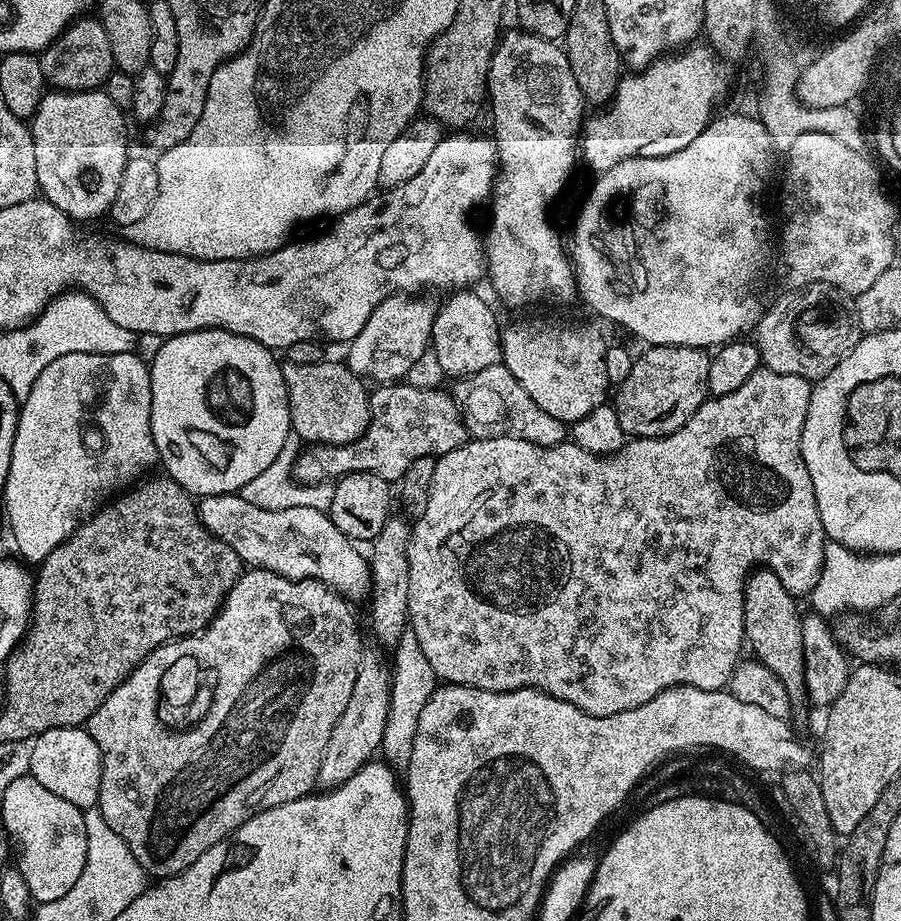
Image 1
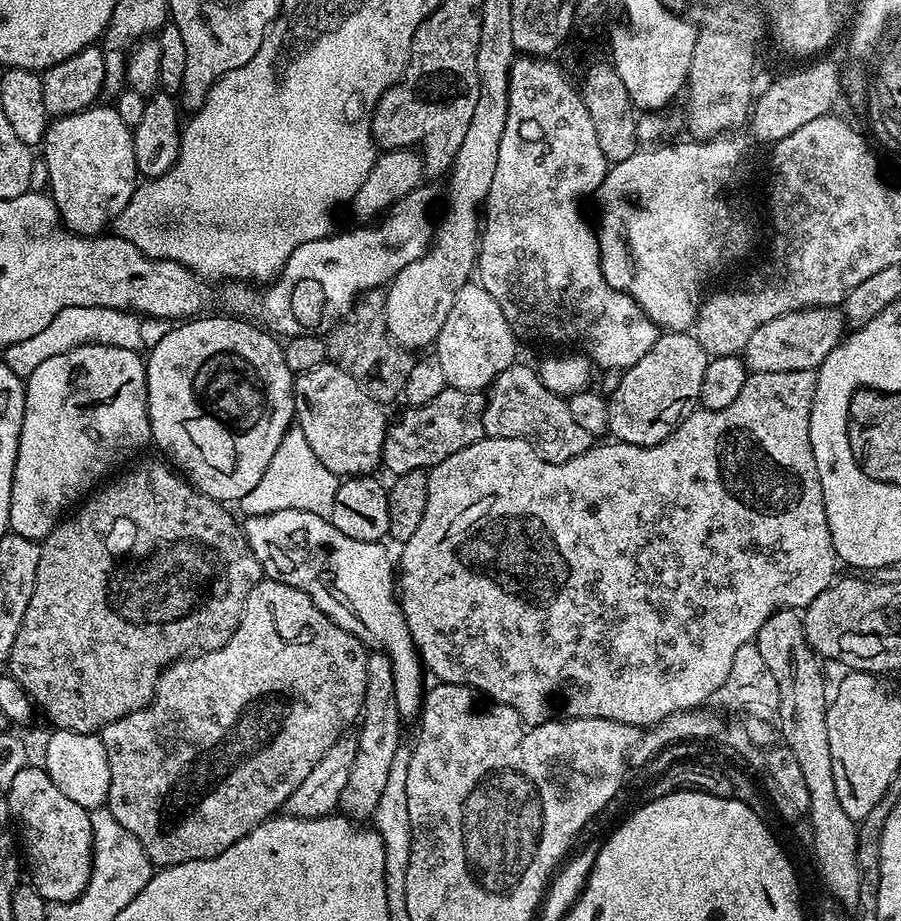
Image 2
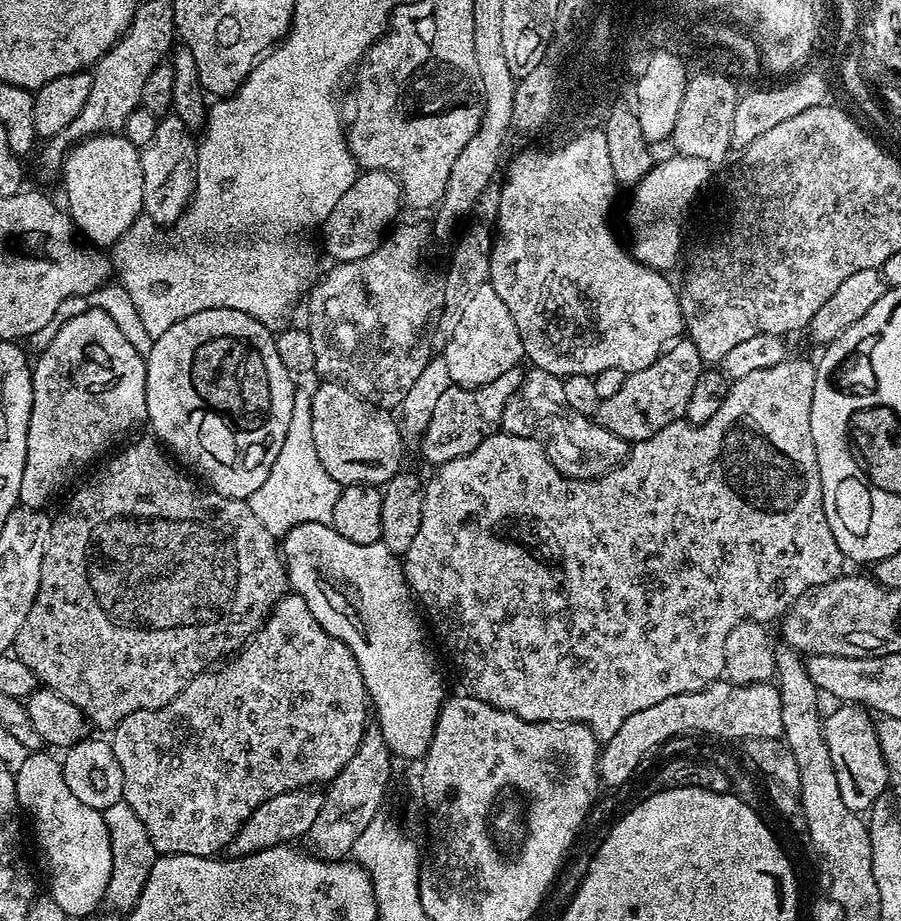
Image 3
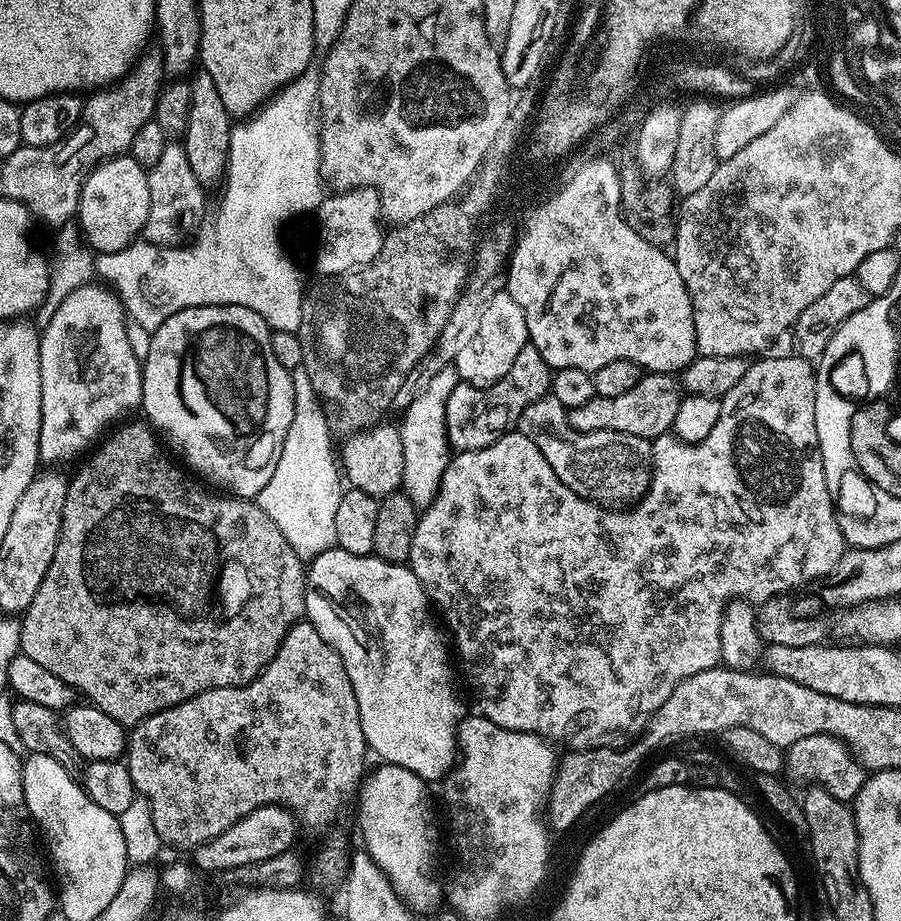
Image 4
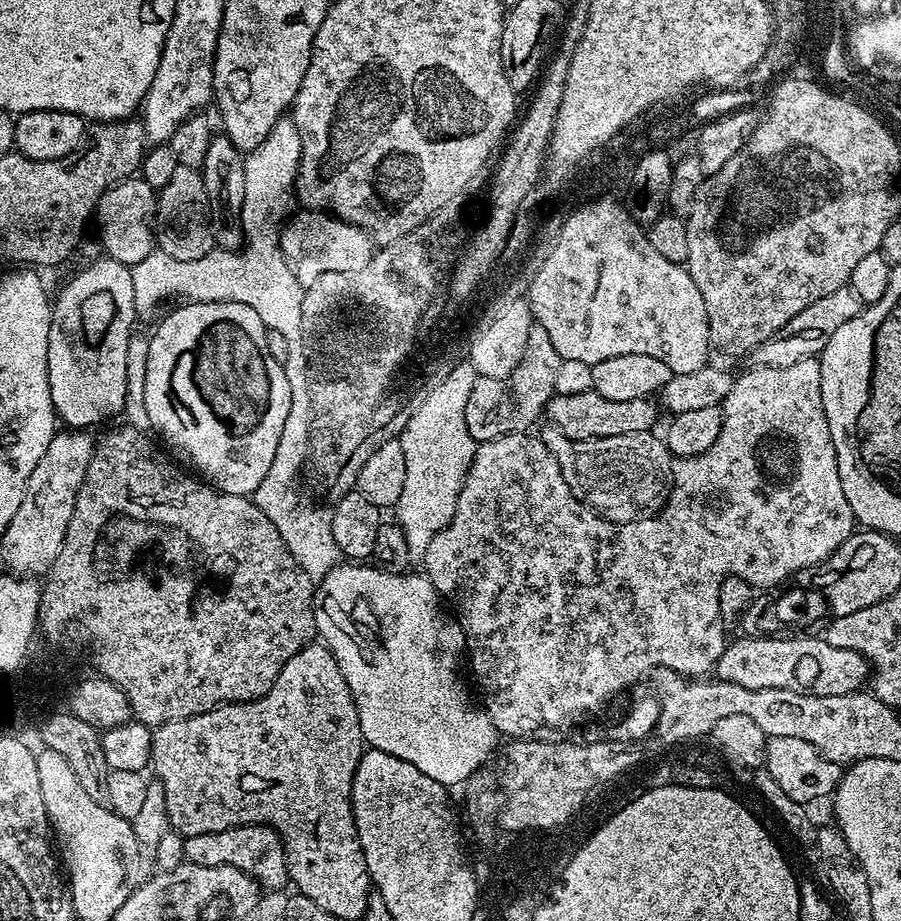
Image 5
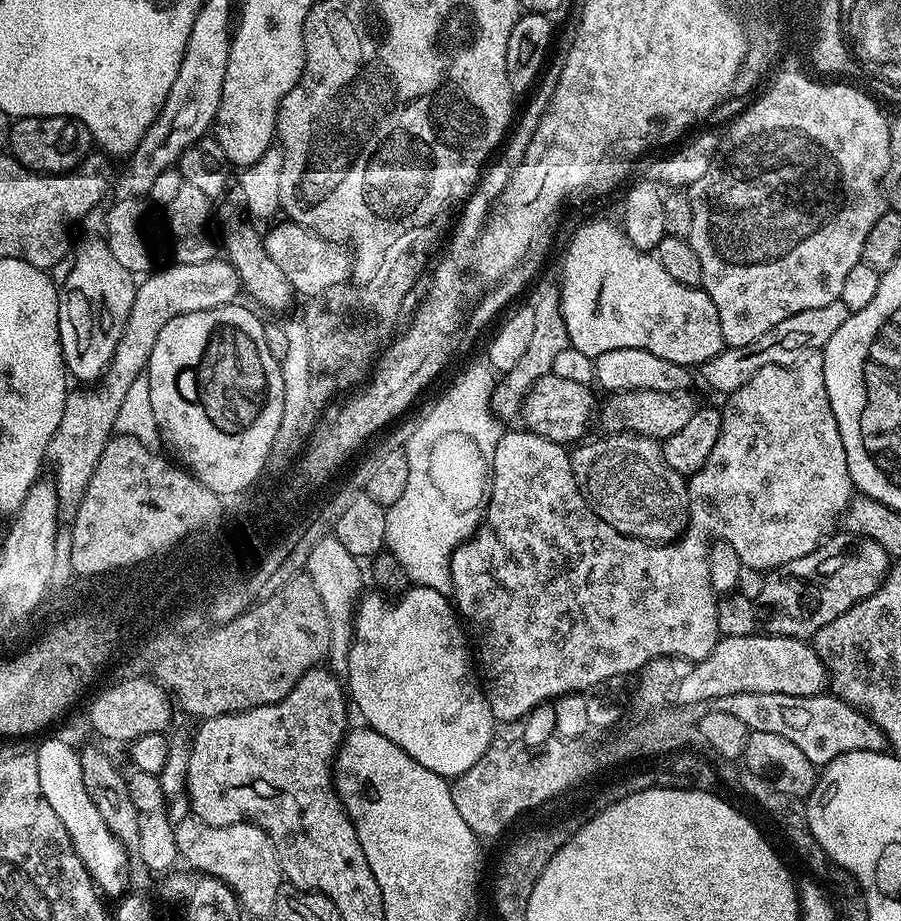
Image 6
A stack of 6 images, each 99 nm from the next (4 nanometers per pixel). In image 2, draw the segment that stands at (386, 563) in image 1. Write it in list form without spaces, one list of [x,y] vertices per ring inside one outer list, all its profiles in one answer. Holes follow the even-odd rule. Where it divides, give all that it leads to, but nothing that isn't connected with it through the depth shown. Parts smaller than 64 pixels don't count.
[[[369,651],[366,662],[366,694],[362,715],[358,721],[360,734],[355,735],[356,754],[354,766],[350,768],[350,778],[342,790],[339,811],[349,820],[367,821],[378,806],[378,798],[382,798],[382,790],[386,787],[386,774],[394,759],[394,753],[402,743],[400,723],[402,717],[394,698],[394,670],[386,652]]]

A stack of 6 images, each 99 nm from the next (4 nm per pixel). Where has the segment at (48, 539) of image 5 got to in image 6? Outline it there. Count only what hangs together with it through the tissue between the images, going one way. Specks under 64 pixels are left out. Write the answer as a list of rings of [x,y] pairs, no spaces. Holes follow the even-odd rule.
[[[217,258],[197,264],[169,264],[169,268],[161,272],[153,271],[139,281],[134,306],[130,306],[130,318],[122,330],[122,338],[112,361],[108,363],[108,371],[104,373],[102,382],[93,387],[97,387],[93,392],[72,390],[68,393],[62,410],[62,422],[58,422],[58,430],[48,443],[47,455],[51,463],[52,460],[56,463],[54,487],[61,505],[75,506],[83,498],[86,486],[98,466],[98,458],[102,458],[102,450],[113,435],[119,407],[130,384],[147,369],[148,359],[154,350],[154,342],[158,342],[162,326],[166,326],[166,322],[175,316],[221,308],[223,304],[233,303],[239,297],[236,295],[241,295],[240,274],[227,259]]]

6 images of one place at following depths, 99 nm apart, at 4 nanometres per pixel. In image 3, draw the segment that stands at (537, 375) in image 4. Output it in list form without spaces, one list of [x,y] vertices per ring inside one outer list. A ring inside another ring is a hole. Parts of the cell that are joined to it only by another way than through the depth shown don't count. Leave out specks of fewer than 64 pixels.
[[[519,367],[506,370],[506,374],[501,374],[494,378],[494,382],[480,388],[453,386],[442,393],[442,398],[438,398],[434,414],[430,417],[430,426],[426,426],[418,441],[421,454],[432,466],[439,466],[470,454],[470,450],[482,446],[484,439],[500,428],[502,410],[524,383],[525,373],[520,371]]]

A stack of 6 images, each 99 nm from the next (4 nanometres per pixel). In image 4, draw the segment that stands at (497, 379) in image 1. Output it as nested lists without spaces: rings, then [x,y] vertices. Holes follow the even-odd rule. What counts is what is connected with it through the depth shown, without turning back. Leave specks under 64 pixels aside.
[[[546,395],[522,410],[518,431],[550,462],[554,474],[587,500],[605,506],[628,506],[645,496],[652,485],[652,441],[621,432],[579,432],[568,425],[568,414],[558,398]]]

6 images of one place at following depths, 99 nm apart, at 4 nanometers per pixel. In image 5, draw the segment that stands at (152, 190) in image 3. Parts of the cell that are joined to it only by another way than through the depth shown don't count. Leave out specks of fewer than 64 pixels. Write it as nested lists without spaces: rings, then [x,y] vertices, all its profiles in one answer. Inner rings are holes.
[[[177,164],[174,176],[166,182],[166,186],[159,189],[155,197],[156,204],[156,244],[161,252],[170,254],[178,262],[190,262],[191,259],[202,258],[207,252],[213,251],[214,241],[210,227],[210,213],[208,211],[208,192],[204,189],[204,177],[195,167]]]

